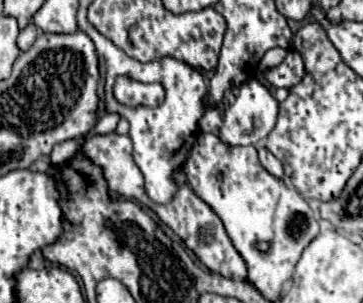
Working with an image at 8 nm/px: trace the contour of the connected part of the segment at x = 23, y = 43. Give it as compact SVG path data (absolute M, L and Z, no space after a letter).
M29 23L29 25L19 33L19 39L17 39L19 49L21 49L21 51L29 49L29 45L35 41L35 37L37 37L37 27L35 27L33 23Z

